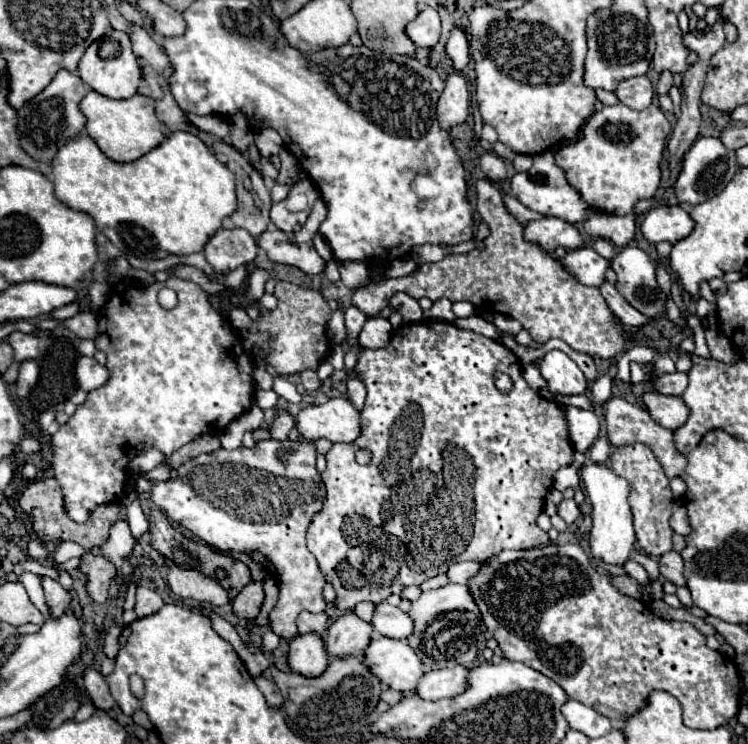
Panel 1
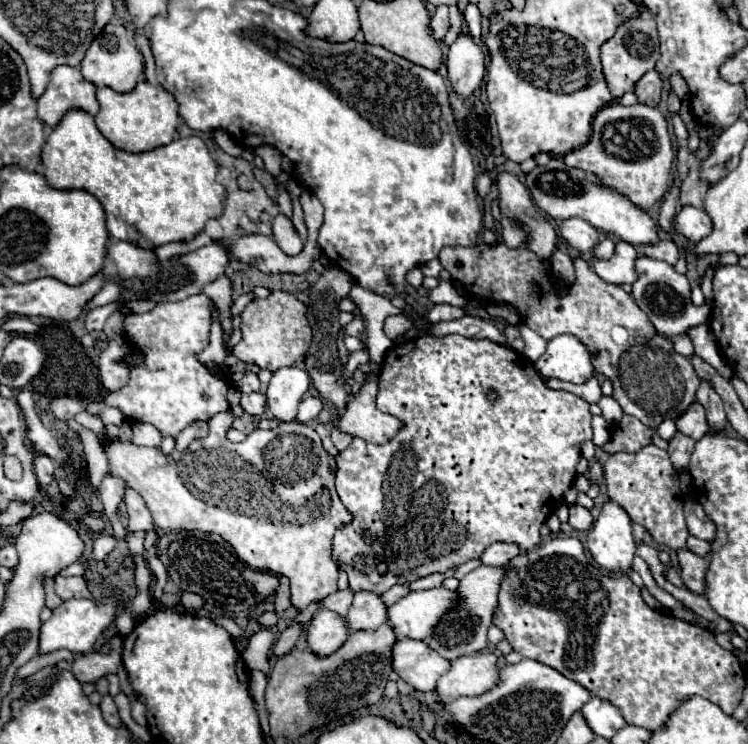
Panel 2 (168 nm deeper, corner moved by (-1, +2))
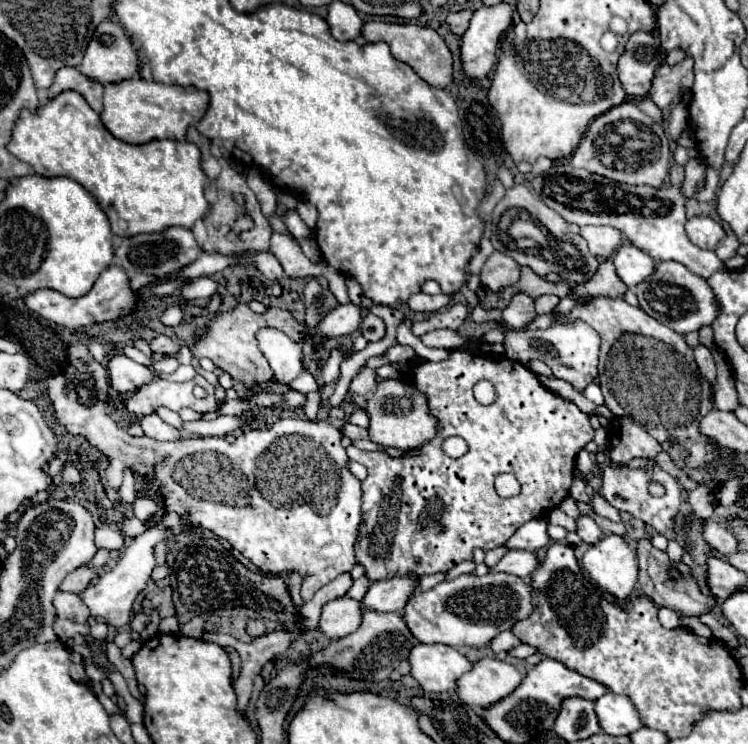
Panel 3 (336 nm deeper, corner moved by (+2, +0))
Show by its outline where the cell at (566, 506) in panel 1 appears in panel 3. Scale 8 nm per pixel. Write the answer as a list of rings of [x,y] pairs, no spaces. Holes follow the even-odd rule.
[[[581,515],[577,521],[579,521],[579,525],[577,525],[577,535],[579,535],[585,543],[595,545],[597,541],[601,541],[601,537],[605,537],[605,533],[599,529],[599,525],[597,525],[591,517]]]

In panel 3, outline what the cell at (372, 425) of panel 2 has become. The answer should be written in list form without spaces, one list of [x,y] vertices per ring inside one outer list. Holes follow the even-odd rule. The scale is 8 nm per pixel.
[[[401,379],[381,381],[367,403],[367,415],[371,421],[369,439],[379,445],[407,451],[407,449],[425,445],[437,433],[437,417],[429,413],[429,401],[425,401],[425,393],[421,393],[419,389],[413,389],[409,381],[401,381]],[[387,401],[391,401],[391,413],[387,409]]]

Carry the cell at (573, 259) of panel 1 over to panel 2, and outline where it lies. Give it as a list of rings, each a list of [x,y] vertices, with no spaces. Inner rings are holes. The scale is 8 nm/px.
[[[618,241],[616,251],[610,259],[602,261],[598,257],[592,257],[588,263],[602,281],[620,285],[620,283],[634,283],[636,281],[636,271],[634,271],[636,257],[638,257],[638,253],[630,243]]]

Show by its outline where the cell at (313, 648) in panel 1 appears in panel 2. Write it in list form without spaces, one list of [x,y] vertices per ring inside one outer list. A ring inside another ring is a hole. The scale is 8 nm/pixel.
[[[318,611],[306,627],[306,643],[316,655],[332,655],[348,639],[346,621],[332,611]]]

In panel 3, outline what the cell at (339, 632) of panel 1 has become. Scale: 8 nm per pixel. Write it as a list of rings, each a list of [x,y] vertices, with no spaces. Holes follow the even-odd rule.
[[[391,577],[389,581],[375,581],[367,591],[363,605],[379,613],[403,611],[417,585],[419,577]]]

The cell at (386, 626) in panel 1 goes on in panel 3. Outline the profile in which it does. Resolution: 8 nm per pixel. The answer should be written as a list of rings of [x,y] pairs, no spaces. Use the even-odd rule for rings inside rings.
[[[491,571],[483,577],[475,573],[465,573],[411,597],[403,609],[403,617],[419,643],[445,643],[451,647],[467,645],[467,647],[481,649],[481,647],[487,647],[501,631],[509,631],[517,621],[523,621],[525,617],[529,617],[529,613],[533,613],[531,599],[533,599],[533,589],[529,589],[527,577],[523,579],[523,577],[513,577],[511,573],[491,573]]]

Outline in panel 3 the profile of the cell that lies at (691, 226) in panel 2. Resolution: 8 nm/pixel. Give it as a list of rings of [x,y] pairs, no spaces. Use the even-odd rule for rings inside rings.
[[[705,215],[691,217],[685,225],[685,231],[687,237],[701,249],[717,249],[717,245],[725,239],[725,229],[721,223]]]

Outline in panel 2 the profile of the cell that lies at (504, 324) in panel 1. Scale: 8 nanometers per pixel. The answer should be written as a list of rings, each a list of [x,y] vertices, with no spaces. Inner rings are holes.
[[[520,323],[520,325],[518,325],[518,329],[520,329],[522,339],[526,341],[524,355],[526,355],[530,361],[536,361],[536,359],[544,353],[544,349],[546,349],[546,341],[544,341],[538,333],[534,333],[526,323]]]

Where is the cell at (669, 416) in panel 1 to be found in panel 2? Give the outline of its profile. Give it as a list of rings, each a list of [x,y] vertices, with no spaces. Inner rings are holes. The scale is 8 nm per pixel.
[[[694,401],[688,411],[684,411],[684,415],[680,415],[680,419],[676,419],[676,427],[680,433],[692,437],[692,439],[700,439],[706,431],[708,431],[708,423],[704,417],[704,407]]]

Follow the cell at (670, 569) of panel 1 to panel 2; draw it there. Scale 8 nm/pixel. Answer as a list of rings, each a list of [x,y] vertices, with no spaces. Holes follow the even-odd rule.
[[[688,549],[676,551],[678,565],[680,565],[680,577],[684,585],[694,593],[704,593],[704,573],[708,567],[708,561],[700,555],[690,553]]]

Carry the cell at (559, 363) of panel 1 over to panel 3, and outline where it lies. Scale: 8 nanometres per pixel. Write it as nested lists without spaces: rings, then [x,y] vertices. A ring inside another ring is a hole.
[[[585,321],[553,323],[547,329],[523,329],[523,331],[505,331],[505,355],[511,361],[527,363],[531,359],[543,361],[555,377],[571,383],[575,389],[585,389],[597,377],[597,359],[599,359],[599,333]]]

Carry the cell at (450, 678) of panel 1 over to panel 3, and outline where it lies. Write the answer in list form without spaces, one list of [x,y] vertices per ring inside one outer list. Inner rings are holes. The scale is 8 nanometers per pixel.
[[[481,659],[459,679],[459,699],[485,709],[513,693],[521,681],[523,673],[517,667],[499,659]]]

